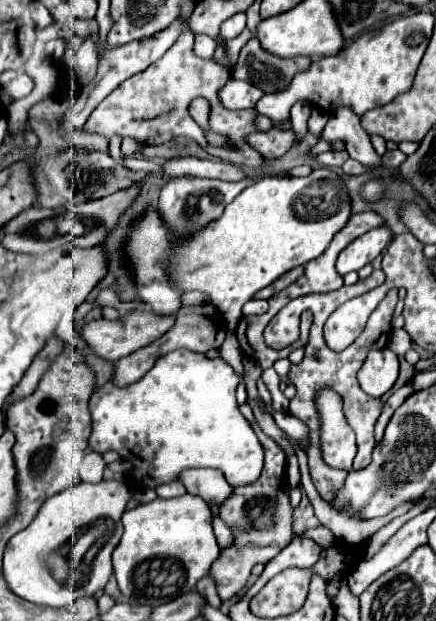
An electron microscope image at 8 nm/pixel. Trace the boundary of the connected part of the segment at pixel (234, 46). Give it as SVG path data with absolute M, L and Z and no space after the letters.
M245 28L243 32L234 38L234 40L228 40L226 42L226 46L228 46L228 54L230 54L230 60L228 60L228 64L224 64L226 68L232 68L234 66L234 62L236 62L236 56L238 56L238 52L240 52L240 48L252 38L253 35L248 28Z

